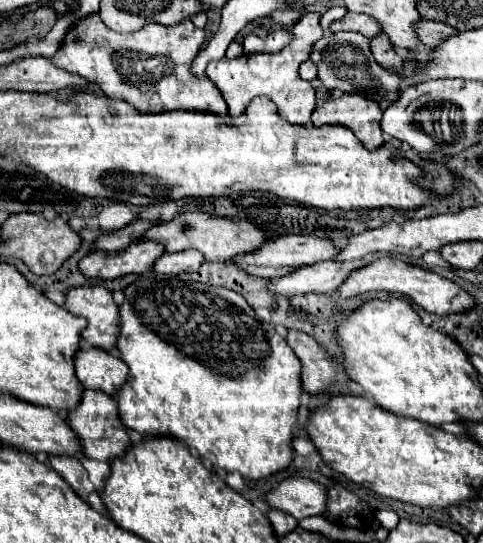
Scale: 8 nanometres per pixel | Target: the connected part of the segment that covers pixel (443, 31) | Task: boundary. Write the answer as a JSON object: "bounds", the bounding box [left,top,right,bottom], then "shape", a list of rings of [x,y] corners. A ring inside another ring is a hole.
{"bounds":[416,19,458,49],"shape":[[[422,19],[420,25],[416,25],[416,31],[418,31],[420,41],[430,49],[436,49],[440,45],[440,41],[458,33],[452,25],[446,25],[442,21],[426,21],[426,19]]]}

